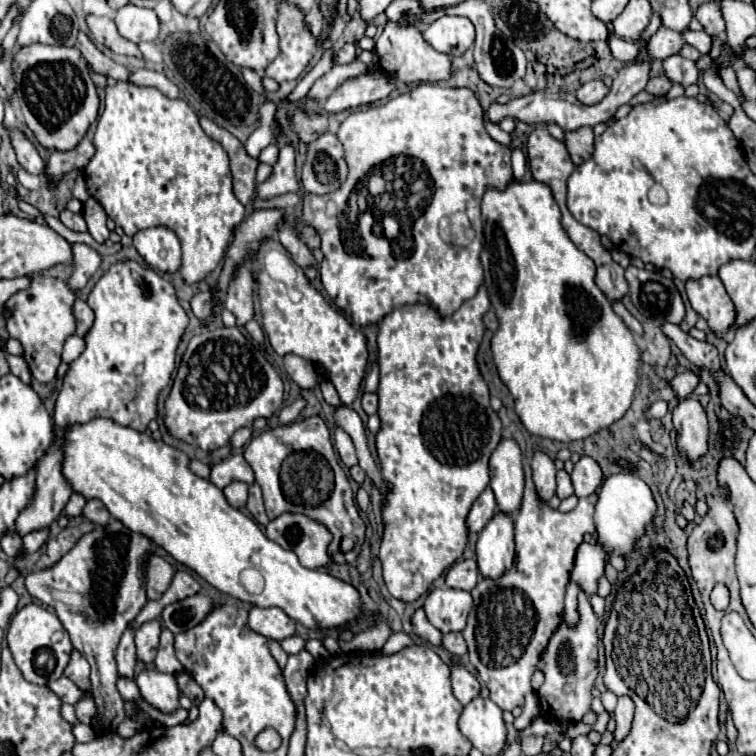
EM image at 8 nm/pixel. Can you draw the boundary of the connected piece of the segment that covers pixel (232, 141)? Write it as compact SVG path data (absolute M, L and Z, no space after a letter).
M200 117L200 127L204 129L204 133L208 137L212 137L214 141L218 141L228 157L230 157L230 169L232 169L232 185L234 185L234 195L238 197L240 203L248 203L252 201L254 189L256 189L256 167L258 167L258 159L250 157L244 149L244 145L226 129L218 127L216 123L212 123L206 117Z

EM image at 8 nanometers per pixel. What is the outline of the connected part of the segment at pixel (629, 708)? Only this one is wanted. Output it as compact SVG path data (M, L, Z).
M626 695L618 697L618 705L616 705L616 711L614 711L614 719L616 719L616 731L614 731L614 737L618 741L622 741L628 731L630 731L630 725L632 725L632 717L634 717L634 701Z

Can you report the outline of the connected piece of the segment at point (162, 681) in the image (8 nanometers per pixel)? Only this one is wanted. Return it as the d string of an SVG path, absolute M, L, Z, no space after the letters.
M144 669L138 679L136 685L140 689L142 699L152 705L154 709L162 711L162 713L174 713L178 711L180 703L178 703L178 685L176 685L176 677L162 673L158 669Z

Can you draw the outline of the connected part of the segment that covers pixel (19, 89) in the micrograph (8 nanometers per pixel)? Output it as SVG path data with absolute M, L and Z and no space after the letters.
M32 43L14 53L16 101L22 109L28 129L44 149L70 151L86 135L98 117L98 95L88 73L88 63L74 47Z

